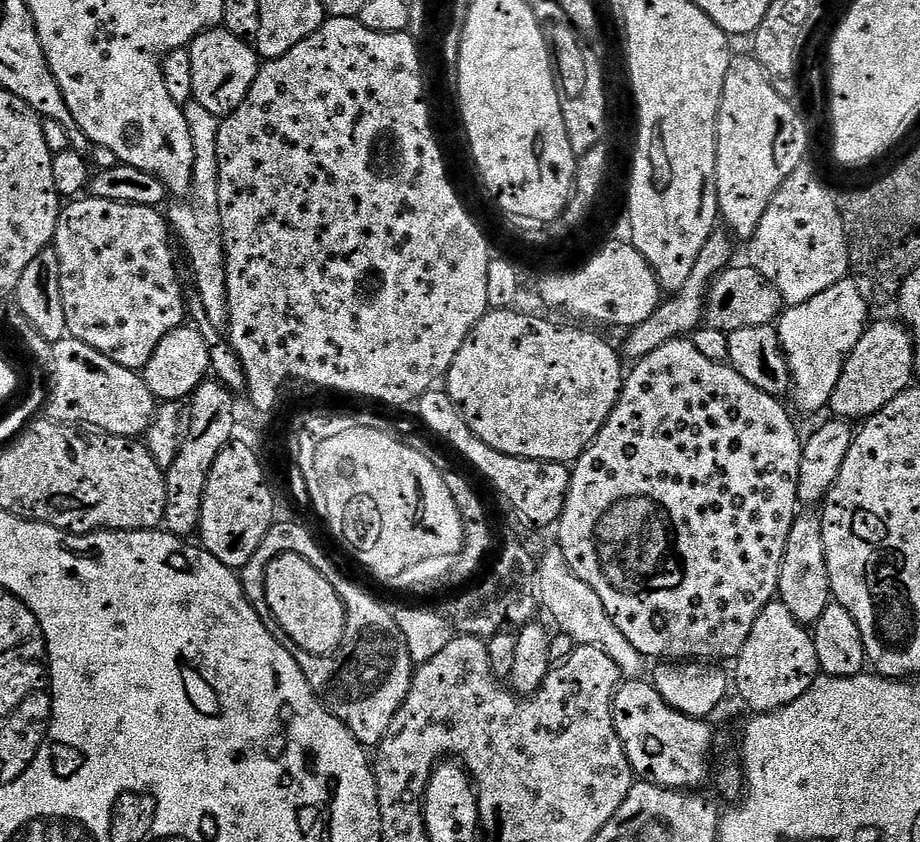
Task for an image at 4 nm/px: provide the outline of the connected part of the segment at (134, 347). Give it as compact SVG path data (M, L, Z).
M94 195L65 203L56 223L54 247L58 254L68 336L86 342L86 346L106 354L118 366L143 370L146 362L150 362L150 354L158 350L158 342L186 320L186 288L180 285L172 242L174 246L165 213L155 207L104 201Z

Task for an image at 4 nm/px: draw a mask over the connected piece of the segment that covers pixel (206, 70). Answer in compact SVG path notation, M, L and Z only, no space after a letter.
M224 27L210 28L192 39L187 47L190 54L192 73L194 73L194 90L192 100L206 106L210 114L221 118L228 116L246 98L250 86L254 86L254 78L260 72L261 61L258 53L247 40L234 38Z

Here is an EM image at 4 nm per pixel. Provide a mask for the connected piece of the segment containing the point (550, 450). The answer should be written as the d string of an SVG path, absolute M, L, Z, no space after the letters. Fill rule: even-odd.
M489 310L476 323L450 366L446 391L462 418L466 418L470 430L474 430L486 446L502 454L531 460L574 462L591 446L620 400L626 375L621 353L592 332L563 328L540 316L523 316L516 311Z

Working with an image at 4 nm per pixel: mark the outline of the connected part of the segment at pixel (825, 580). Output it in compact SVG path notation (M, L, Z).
M797 515L794 526L790 530L790 538L786 538L786 550L782 558L779 603L794 614L794 618L805 626L814 626L818 618L822 618L822 610L826 610L832 600L830 574L826 570L826 550L822 542L822 526L820 516Z

